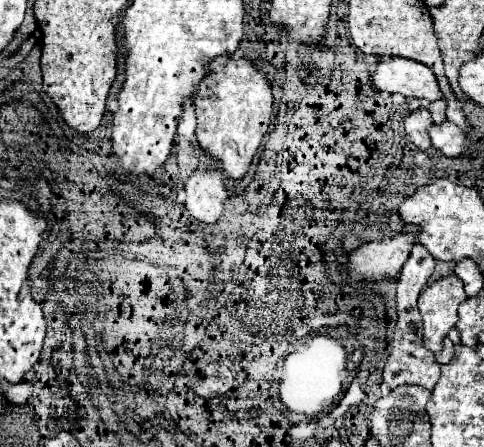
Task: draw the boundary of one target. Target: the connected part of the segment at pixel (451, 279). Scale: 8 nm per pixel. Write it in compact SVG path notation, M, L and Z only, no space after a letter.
M452 273L446 275L418 297L418 307L424 321L424 343L430 351L442 351L442 341L458 321L458 307L466 301L464 283Z

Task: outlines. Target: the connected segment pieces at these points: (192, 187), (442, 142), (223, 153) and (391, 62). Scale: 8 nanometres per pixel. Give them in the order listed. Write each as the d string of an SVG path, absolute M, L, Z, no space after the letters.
M198 169L188 177L184 189L186 209L194 219L202 223L214 223L222 217L222 207L228 199L226 177L222 175L222 171Z
M444 121L442 125L430 127L430 139L432 147L442 151L446 157L462 157L466 153L466 135L450 121Z
M220 55L210 61L208 75L200 81L194 97L198 125L196 137L200 147L222 161L222 171L226 177L240 179L260 147L260 141L270 125L272 115L272 85L266 73L256 67L248 57Z
M404 57L380 61L378 67L372 71L372 85L380 91L402 93L404 97L424 97L430 101L442 99L436 75L424 63Z

